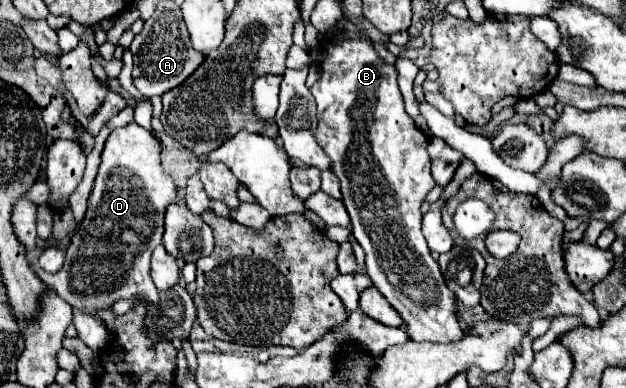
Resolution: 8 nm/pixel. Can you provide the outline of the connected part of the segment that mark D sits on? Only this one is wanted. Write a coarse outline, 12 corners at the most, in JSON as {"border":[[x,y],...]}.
{"border":[[109,134],[63,268],[39,278],[97,314],[159,294],[149,262],[179,202],[161,144]]}

